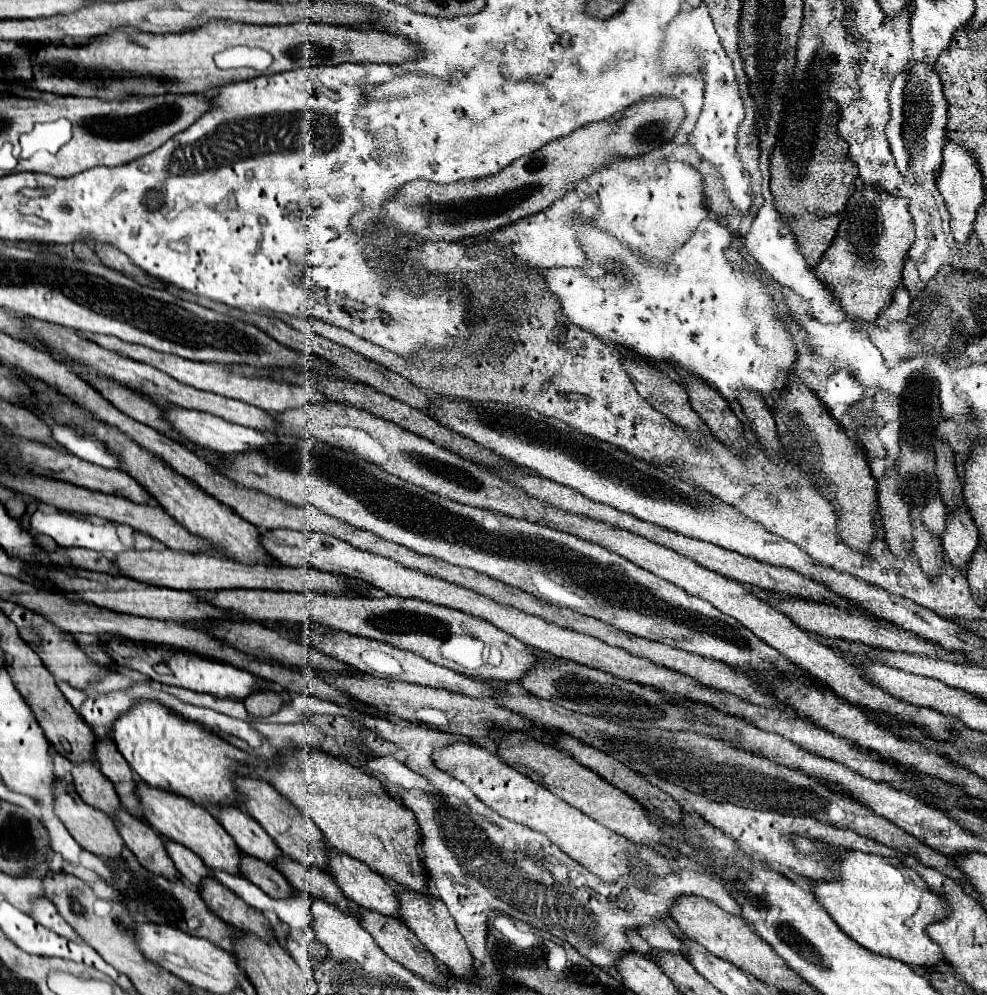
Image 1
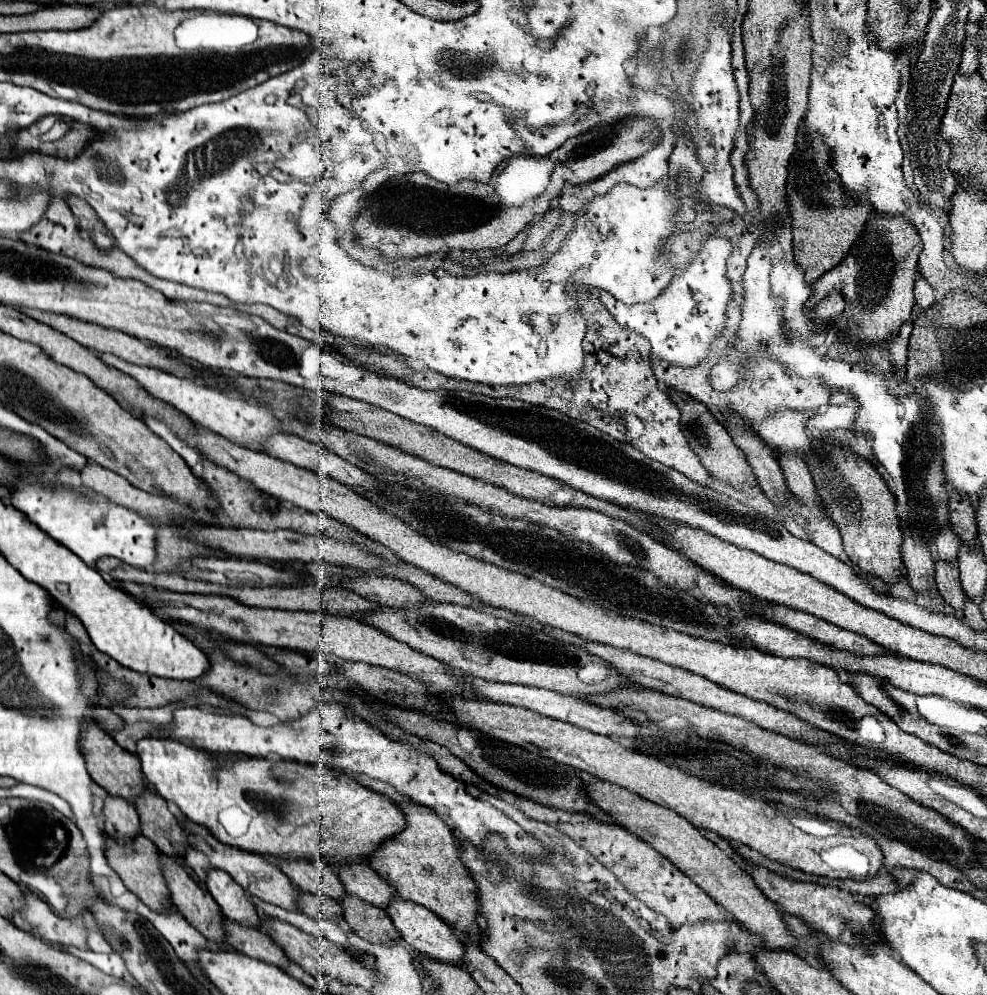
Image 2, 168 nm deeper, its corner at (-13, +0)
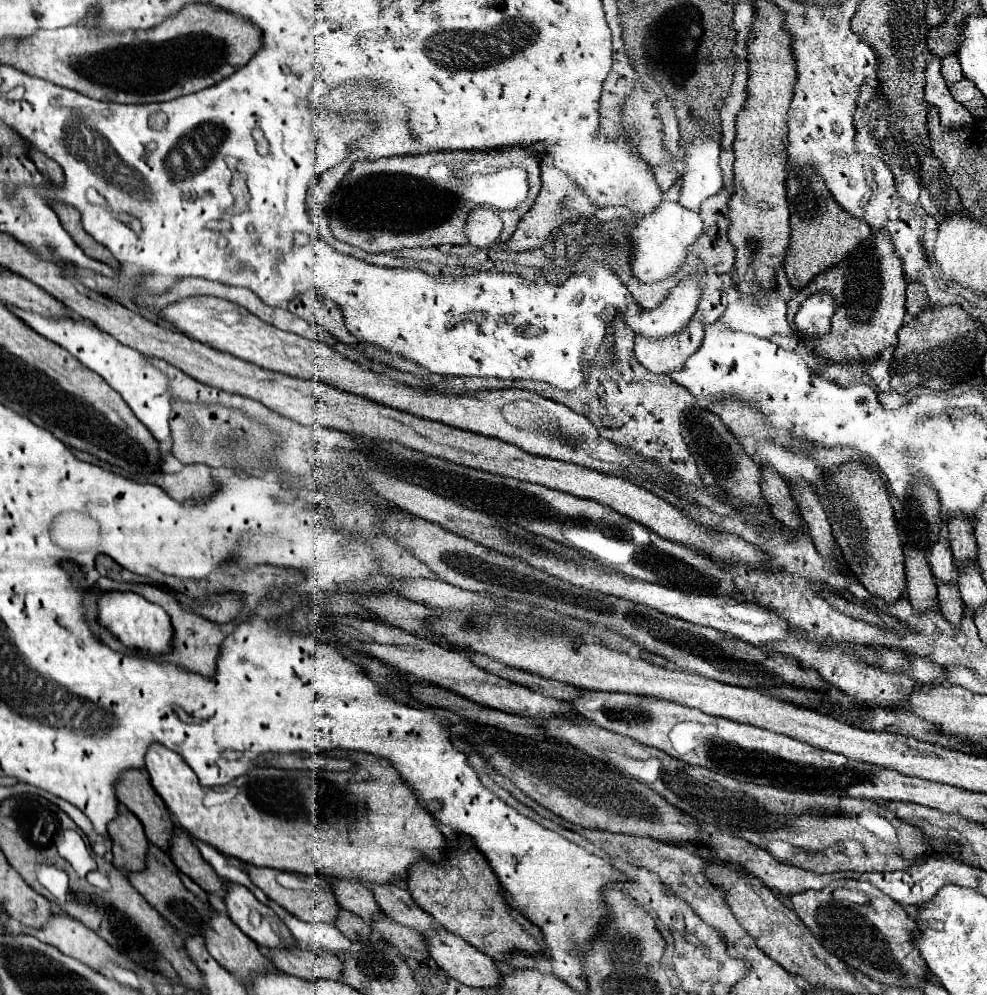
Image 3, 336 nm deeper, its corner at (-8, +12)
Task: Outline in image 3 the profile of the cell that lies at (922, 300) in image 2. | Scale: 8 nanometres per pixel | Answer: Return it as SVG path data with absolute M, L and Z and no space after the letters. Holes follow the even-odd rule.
M908 281L908 287L906 287L906 311L912 317L916 317L926 307L928 307L928 295L926 295L924 285Z

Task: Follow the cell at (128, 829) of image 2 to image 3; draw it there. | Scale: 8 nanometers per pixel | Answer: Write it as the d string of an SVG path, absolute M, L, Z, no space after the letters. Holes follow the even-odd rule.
M118 815L108 823L108 833L112 839L114 865L126 873L146 869L148 839L144 827L136 815Z

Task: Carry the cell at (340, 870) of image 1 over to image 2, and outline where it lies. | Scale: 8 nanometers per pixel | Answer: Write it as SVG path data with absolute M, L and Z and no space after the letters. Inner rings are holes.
M397 897L397 905L393 905L393 909L385 909L393 921L393 925L397 925L397 931L401 933L401 937L419 953L427 953L431 959L439 959L439 961L447 961L447 963L455 963L461 965L463 961L463 947L459 943L459 937L449 929L449 925L445 921L441 921L437 915L433 915L429 909L413 903L413 901L405 901L401 897Z

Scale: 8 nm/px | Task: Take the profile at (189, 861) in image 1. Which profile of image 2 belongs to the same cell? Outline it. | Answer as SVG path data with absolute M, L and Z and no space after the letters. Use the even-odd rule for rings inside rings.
M209 869L205 875L205 885L217 905L221 907L221 913L241 925L257 927L259 917L255 907L247 901L245 891L241 885L237 885L229 873L219 869Z

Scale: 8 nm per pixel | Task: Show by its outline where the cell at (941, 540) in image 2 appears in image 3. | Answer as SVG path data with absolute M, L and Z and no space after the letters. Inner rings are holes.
M938 541L932 551L930 551L930 557L928 557L928 563L932 567L932 573L938 581L950 581L954 583L956 581L956 565L954 565L954 559L952 559L952 553L950 553L950 547L942 541Z

